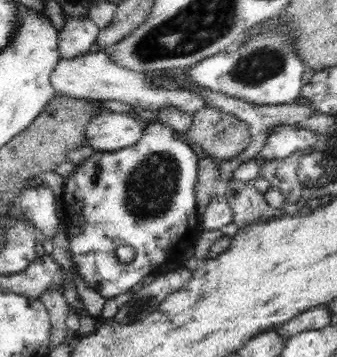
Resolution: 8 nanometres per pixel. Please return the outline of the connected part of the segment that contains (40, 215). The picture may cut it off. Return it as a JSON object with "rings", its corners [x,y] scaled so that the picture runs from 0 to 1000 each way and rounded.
{"rings":[[[136,515],[110,527],[89,521],[53,555],[59,588],[77,602],[80,616],[125,650],[131,672],[157,672],[172,625],[184,619],[172,583],[175,563],[166,557]]]}

